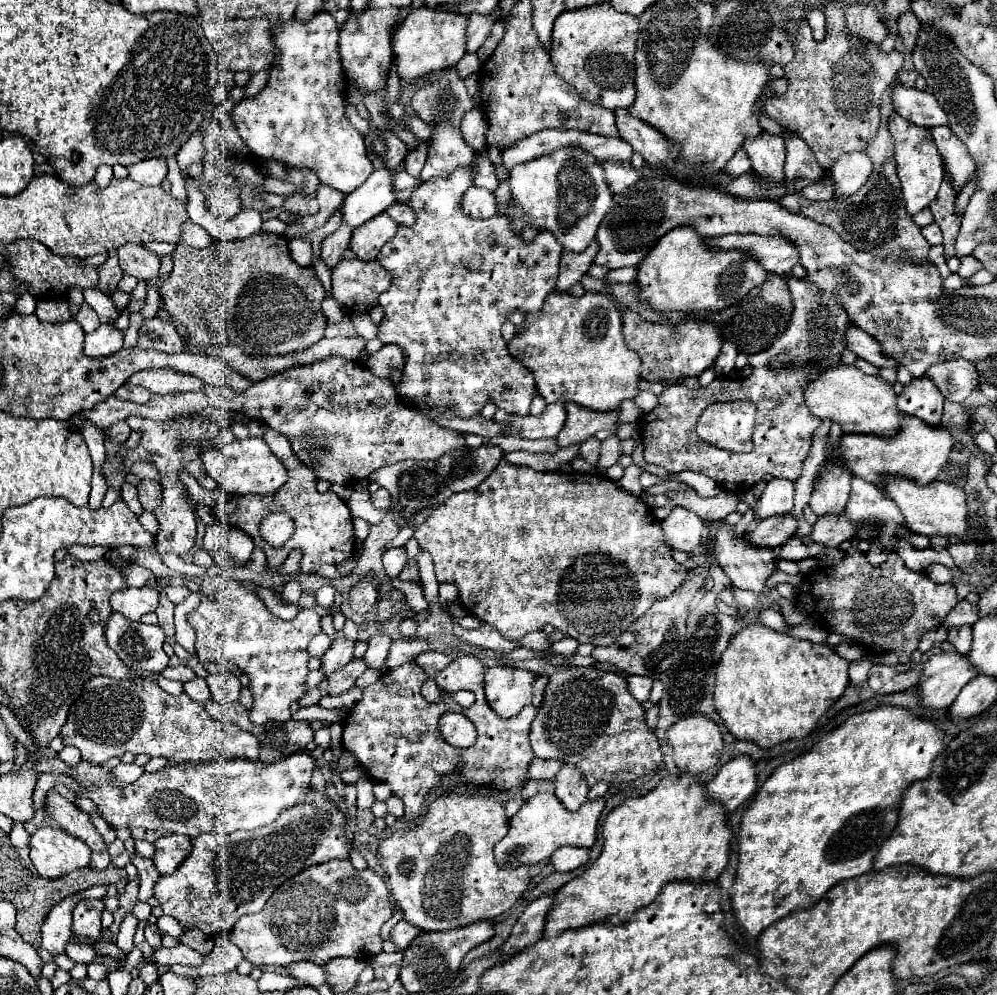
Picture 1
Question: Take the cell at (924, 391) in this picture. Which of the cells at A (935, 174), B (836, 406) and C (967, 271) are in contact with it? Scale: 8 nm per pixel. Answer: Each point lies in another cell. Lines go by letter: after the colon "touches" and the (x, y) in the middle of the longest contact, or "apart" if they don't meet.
A: apart
B: touches (897, 405)
C: apart

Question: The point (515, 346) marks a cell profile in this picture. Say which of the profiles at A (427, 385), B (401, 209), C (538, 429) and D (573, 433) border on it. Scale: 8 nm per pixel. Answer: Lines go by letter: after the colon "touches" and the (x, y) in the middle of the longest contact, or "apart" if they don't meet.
A: touches (522, 365)
B: apart
C: touches (557, 401)
D: touches (590, 408)

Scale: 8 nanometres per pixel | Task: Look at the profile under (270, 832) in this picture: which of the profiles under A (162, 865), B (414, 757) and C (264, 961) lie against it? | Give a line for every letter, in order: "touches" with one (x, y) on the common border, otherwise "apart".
A: touches (182, 861)
B: apart
C: touches (278, 888)

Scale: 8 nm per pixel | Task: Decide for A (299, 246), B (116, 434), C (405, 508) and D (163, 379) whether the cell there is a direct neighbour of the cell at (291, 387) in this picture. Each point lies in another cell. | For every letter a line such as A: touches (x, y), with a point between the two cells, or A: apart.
A: apart
B: touches (114, 423)
C: touches (415, 459)
D: touches (179, 391)

